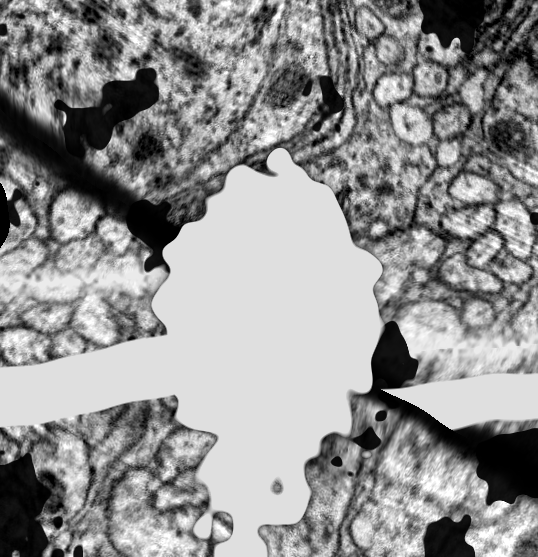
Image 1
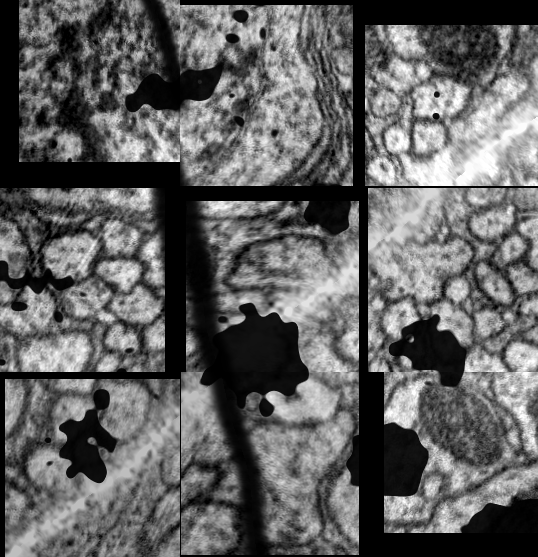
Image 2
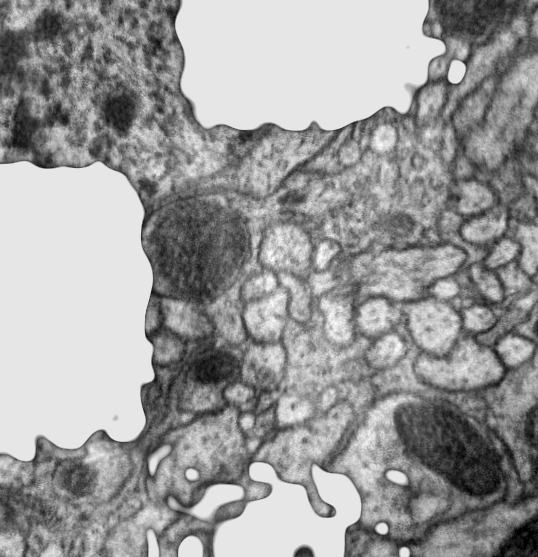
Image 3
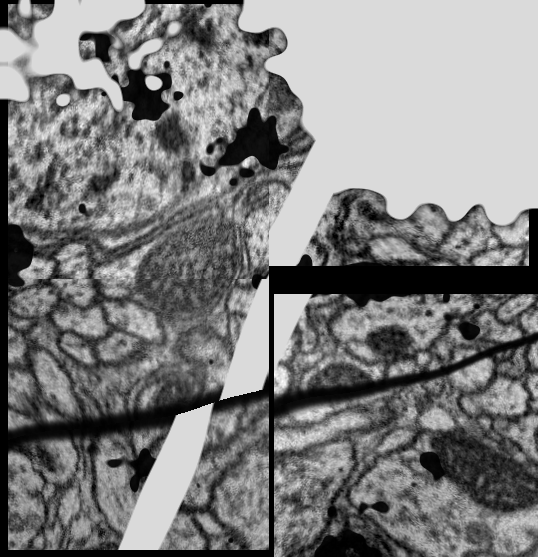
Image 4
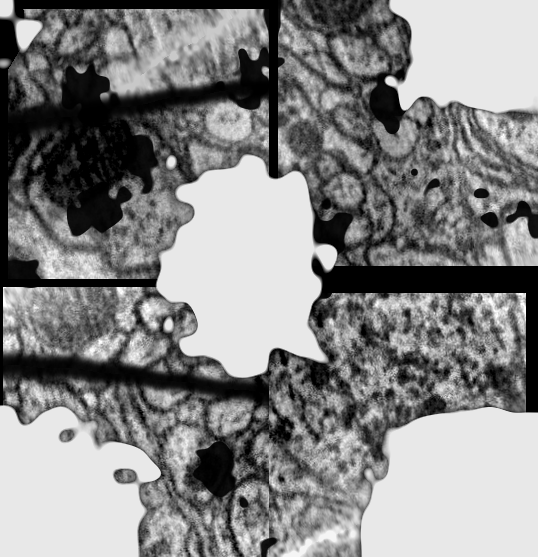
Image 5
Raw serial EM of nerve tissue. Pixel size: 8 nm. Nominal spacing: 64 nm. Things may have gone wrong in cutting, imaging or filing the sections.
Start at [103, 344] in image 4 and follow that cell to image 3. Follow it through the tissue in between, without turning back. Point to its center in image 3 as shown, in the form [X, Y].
[166, 349]

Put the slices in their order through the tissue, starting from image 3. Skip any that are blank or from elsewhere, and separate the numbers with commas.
3, 2, 5, 1, 4

